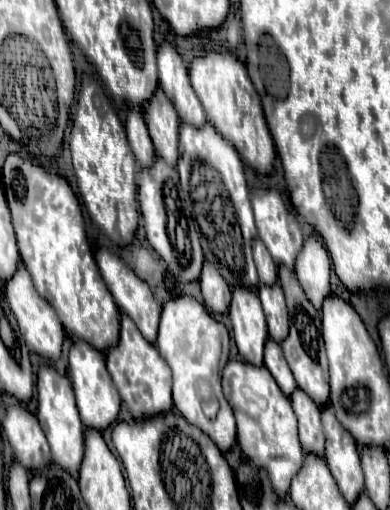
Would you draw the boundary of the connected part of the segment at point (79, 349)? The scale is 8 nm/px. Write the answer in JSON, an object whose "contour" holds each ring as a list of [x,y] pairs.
{"contour":[[[76,341],[70,349],[70,381],[84,425],[102,431],[116,421],[120,413],[120,395],[116,393],[116,385],[112,385],[112,377],[108,377],[102,351],[92,349],[92,345],[88,345],[86,341]]]}

